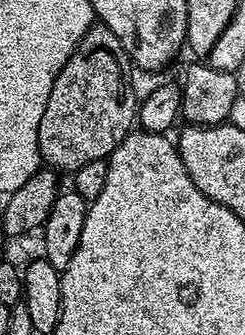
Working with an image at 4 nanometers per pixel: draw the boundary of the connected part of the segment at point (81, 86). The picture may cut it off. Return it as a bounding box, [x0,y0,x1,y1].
[38,24,138,172]

